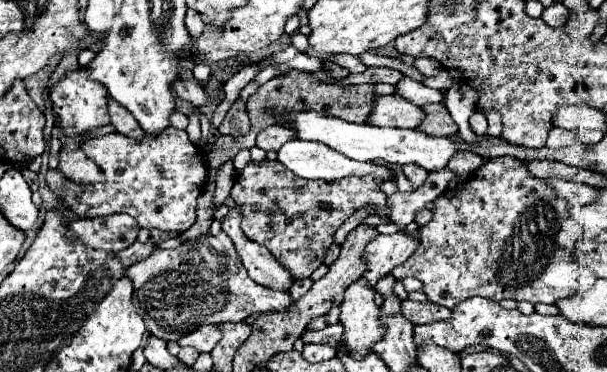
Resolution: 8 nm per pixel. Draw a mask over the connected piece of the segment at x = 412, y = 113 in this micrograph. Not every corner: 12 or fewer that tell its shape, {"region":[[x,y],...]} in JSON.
{"region":[[377,97],[367,123],[415,129],[423,111],[401,97]]}

